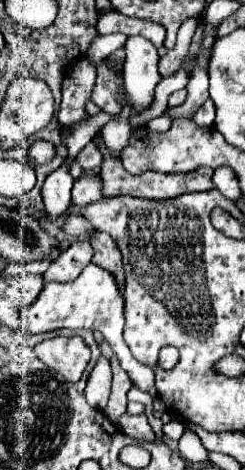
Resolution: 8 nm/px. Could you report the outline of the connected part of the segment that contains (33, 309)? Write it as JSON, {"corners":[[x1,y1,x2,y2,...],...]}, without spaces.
{"corners":[[88,264,82,274,66,284,60,282,48,282,38,296,38,300,22,308,22,330,38,334,48,330,60,330,60,328,88,328,88,330,100,330,104,340,112,346,114,356,118,358,120,366,130,376,132,384,144,392,148,392,152,398,156,398,154,388,154,372,152,368,140,364,132,358,128,346,122,340,122,328,124,328,124,298,120,294,120,286,116,284,116,278,98,264]]}

